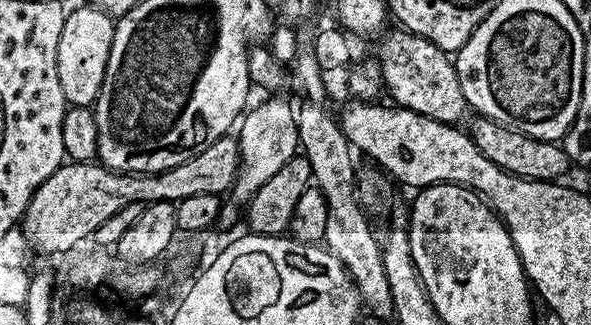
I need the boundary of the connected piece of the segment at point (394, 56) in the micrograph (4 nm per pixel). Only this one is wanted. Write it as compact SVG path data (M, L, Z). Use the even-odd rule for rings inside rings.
M395 27L395 30L390 33L390 31L384 32L382 34L381 40L383 42L379 45L379 73L378 76L381 78L383 76L383 81L387 84L387 93L389 96L392 97L390 100L394 102L396 106L405 108L405 109L412 109L413 111L417 111L421 115L425 115L426 117L432 117L433 119L437 119L438 121L444 121L447 125L455 125L459 123L459 120L462 119L466 113L469 113L469 106L467 100L465 99L465 95L461 91L461 83L457 79L457 71L455 70L455 62L452 60L448 54L444 53L442 49L438 49L436 45L433 43L429 43L429 39L425 39L421 35L417 35L416 33L409 33L406 29L402 27Z

